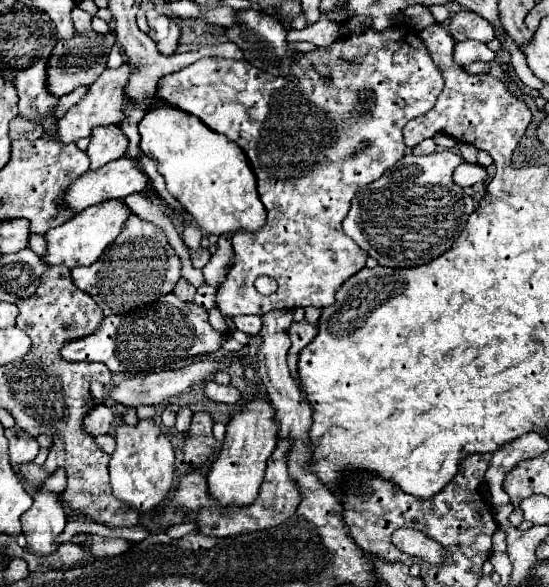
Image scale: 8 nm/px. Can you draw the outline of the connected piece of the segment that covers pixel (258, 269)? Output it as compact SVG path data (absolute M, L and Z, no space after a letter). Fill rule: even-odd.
M390 26L386 28L384 32L376 32L372 28L368 28L364 34L360 36L350 36L350 38L344 38L344 40L338 40L334 42L332 46L328 48L318 48L316 52L310 52L310 54L302 54L294 66L292 66L292 76L290 78L276 78L268 72L262 72L254 66L250 66L246 60L228 60L228 58L202 58L198 62L194 62L192 66L180 70L180 72L174 72L174 74L168 74L164 76L160 82L158 82L158 94L160 98L164 98L164 102L168 106L174 106L174 108L180 108L192 116L196 116L200 122L204 122L210 130L214 132L220 132L224 136L228 136L232 142L236 142L248 156L250 160L250 166L256 174L256 180L258 180L258 194L260 194L260 200L262 204L266 206L266 212L268 212L268 218L266 218L266 224L256 230L256 232L248 232L248 230L240 230L234 234L232 238L232 246L234 246L234 266L230 268L224 284L218 288L218 294L216 294L216 306L220 308L222 316L228 316L228 318L234 318L234 316L240 316L240 314L256 314L256 316L264 316L266 312L270 310L292 310L292 308L308 308L308 306L316 306L316 308L324 308L324 306L332 306L334 302L334 292L352 276L356 274L360 268L366 266L366 258L368 254L352 240L348 238L344 232L342 232L342 220L346 218L348 210L350 210L350 202L354 198L354 194L358 192L358 188L378 180L384 170L392 168L402 156L404 156L404 150L406 150L406 144L404 144L404 136L402 136L402 128L408 124L408 120L416 118L416 116L422 116L426 114L434 104L436 104L436 98L440 94L440 90L444 88L444 80L442 80L442 74L440 70L434 66L424 42L418 38L418 34L410 34L414 32L410 26ZM314 64L324 64L330 68L332 72L332 78L330 82L324 82L316 70L312 68ZM368 140L370 146L366 150L362 150L360 154L354 154L354 150L358 148L360 142ZM258 276L272 276L276 282L278 282L278 290L270 296L262 296L256 288L254 288L254 280Z

